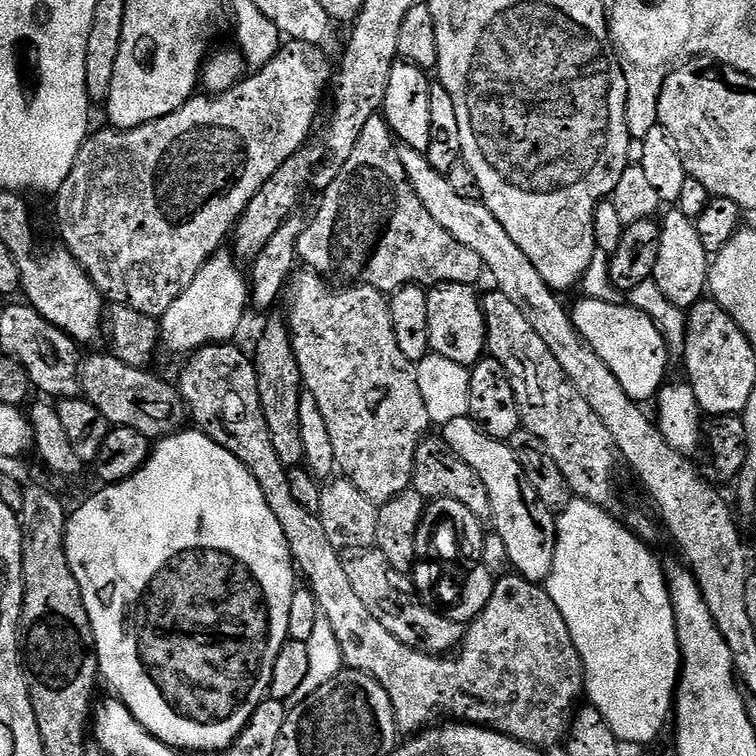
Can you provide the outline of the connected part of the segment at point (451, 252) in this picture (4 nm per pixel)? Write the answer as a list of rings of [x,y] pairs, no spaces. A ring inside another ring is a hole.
[[[383,115],[372,116],[362,126],[361,137],[358,138],[350,158],[346,160],[346,165],[336,175],[334,182],[323,189],[321,196],[322,200],[314,218],[309,219],[299,236],[296,251],[300,254],[319,252],[326,257],[326,268],[332,274],[356,278],[358,280],[355,281],[362,281],[385,294],[396,292],[408,284],[419,284],[424,288],[441,284],[476,286],[479,285],[480,275],[485,275],[482,258],[478,258],[478,254],[474,254],[470,246],[462,246],[456,238],[447,234],[434,221],[426,206],[422,205],[422,200],[406,178],[397,141]]]

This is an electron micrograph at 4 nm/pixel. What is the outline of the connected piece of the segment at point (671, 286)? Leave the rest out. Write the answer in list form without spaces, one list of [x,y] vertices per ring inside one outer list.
[[[681,210],[666,212],[663,213],[664,220],[659,221],[660,245],[654,279],[656,285],[666,294],[666,298],[674,302],[674,306],[688,310],[705,295],[708,287],[710,253],[706,246],[702,246],[695,219],[687,217]]]

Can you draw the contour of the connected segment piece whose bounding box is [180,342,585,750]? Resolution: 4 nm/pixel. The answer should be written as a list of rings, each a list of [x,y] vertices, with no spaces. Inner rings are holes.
[[[225,342],[223,344],[208,344],[204,348],[198,348],[195,352],[187,357],[188,365],[184,368],[184,373],[180,376],[180,396],[188,403],[188,412],[192,415],[192,420],[197,429],[203,432],[205,436],[209,436],[211,440],[218,446],[222,446],[226,450],[230,450],[230,454],[234,454],[234,458],[238,458],[248,467],[248,472],[257,479],[258,486],[261,487],[262,494],[265,495],[266,502],[269,503],[270,510],[277,515],[281,525],[284,527],[285,534],[289,538],[304,540],[308,536],[309,544],[291,545],[292,558],[295,567],[298,569],[299,575],[305,576],[307,587],[311,588],[316,601],[320,607],[323,616],[330,618],[330,627],[334,630],[334,634],[338,638],[338,646],[342,650],[342,658],[345,665],[351,671],[364,672],[367,676],[373,676],[382,687],[386,690],[386,694],[390,694],[392,699],[392,709],[394,710],[394,718],[396,719],[397,729],[401,733],[419,734],[435,725],[437,722],[443,721],[445,718],[455,718],[457,721],[465,724],[479,724],[486,728],[491,728],[494,732],[500,732],[504,736],[509,736],[515,740],[520,740],[524,744],[531,744],[533,748],[547,750],[555,744],[563,745],[570,731],[570,725],[574,719],[574,713],[577,711],[578,703],[576,699],[585,695],[584,690],[584,667],[582,666],[582,658],[578,654],[578,650],[574,646],[574,638],[570,638],[570,630],[566,626],[566,618],[562,618],[562,614],[558,610],[558,606],[554,606],[554,602],[550,598],[547,587],[541,586],[539,583],[525,580],[519,574],[504,574],[497,579],[496,589],[490,598],[490,602],[486,602],[486,610],[482,610],[482,614],[478,614],[471,624],[467,625],[466,635],[455,653],[456,660],[448,660],[452,658],[441,658],[431,656],[425,652],[415,652],[410,646],[403,644],[398,638],[394,638],[394,634],[390,634],[390,630],[385,630],[382,622],[378,622],[378,618],[374,618],[374,614],[370,614],[370,610],[366,610],[366,605],[358,599],[358,594],[354,594],[354,589],[350,586],[350,578],[346,578],[346,570],[344,569],[344,561],[341,553],[326,538],[326,534],[320,531],[320,522],[313,513],[307,512],[302,506],[298,506],[298,502],[294,502],[294,494],[290,494],[290,478],[288,477],[285,466],[282,462],[278,462],[278,453],[274,451],[274,442],[270,442],[270,430],[266,426],[266,418],[262,414],[262,402],[258,394],[258,374],[256,366],[251,355],[248,356],[240,348],[235,348],[235,343]]]

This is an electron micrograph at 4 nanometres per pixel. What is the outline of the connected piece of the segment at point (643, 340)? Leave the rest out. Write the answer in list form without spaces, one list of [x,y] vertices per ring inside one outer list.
[[[584,300],[575,309],[571,309],[572,324],[576,327],[580,337],[610,366],[612,373],[618,378],[622,390],[627,396],[637,402],[650,401],[666,384],[664,375],[668,372],[668,343],[664,341],[664,335],[660,333],[660,327],[654,323],[642,310],[632,307],[631,303],[611,304],[608,300]]]

